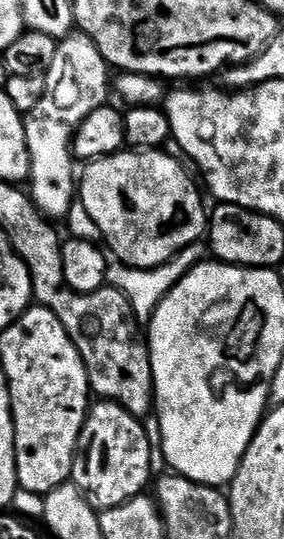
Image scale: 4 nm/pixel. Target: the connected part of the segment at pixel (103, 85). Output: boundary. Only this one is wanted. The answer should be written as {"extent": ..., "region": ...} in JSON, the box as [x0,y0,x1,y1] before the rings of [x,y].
{"extent":[24,34,111,222],"region":[[[70,34],[58,43],[55,59],[51,62],[51,70],[44,74],[47,90],[43,90],[43,99],[39,106],[24,117],[25,133],[27,134],[27,150],[31,158],[31,170],[27,181],[27,191],[33,198],[33,204],[50,221],[61,222],[69,215],[75,203],[75,172],[73,176],[73,136],[77,127],[95,110],[106,107],[108,96],[111,96],[111,65],[99,54],[95,42],[84,34]]]}

